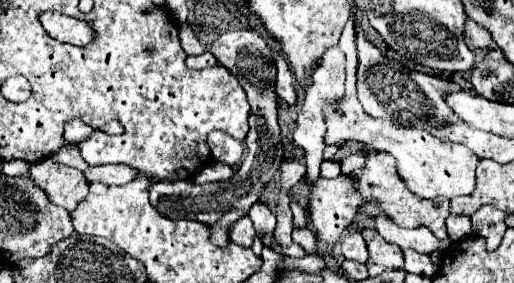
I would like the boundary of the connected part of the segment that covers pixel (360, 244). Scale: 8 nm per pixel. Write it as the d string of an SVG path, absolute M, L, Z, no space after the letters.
M352 232L352 234L344 236L340 242L340 248L342 248L344 258L348 258L348 260L356 260L356 262L368 260L368 248L366 248L366 242L360 232Z

